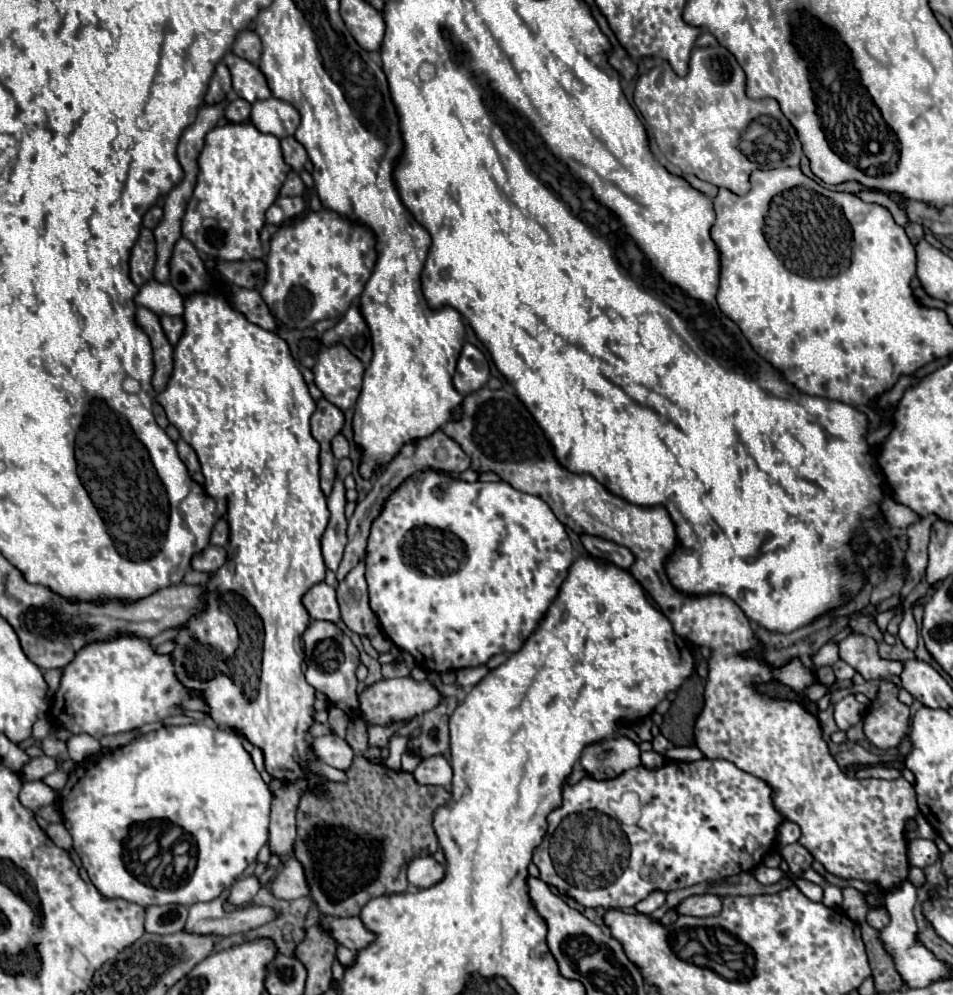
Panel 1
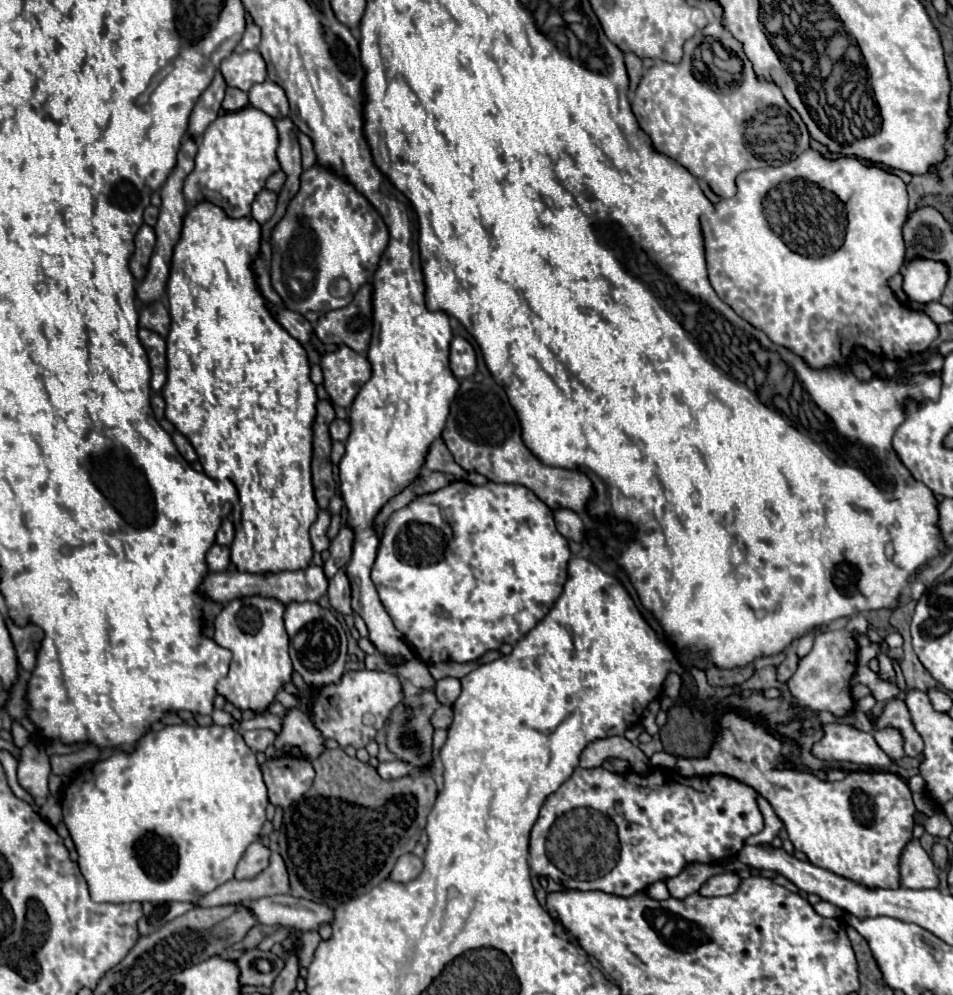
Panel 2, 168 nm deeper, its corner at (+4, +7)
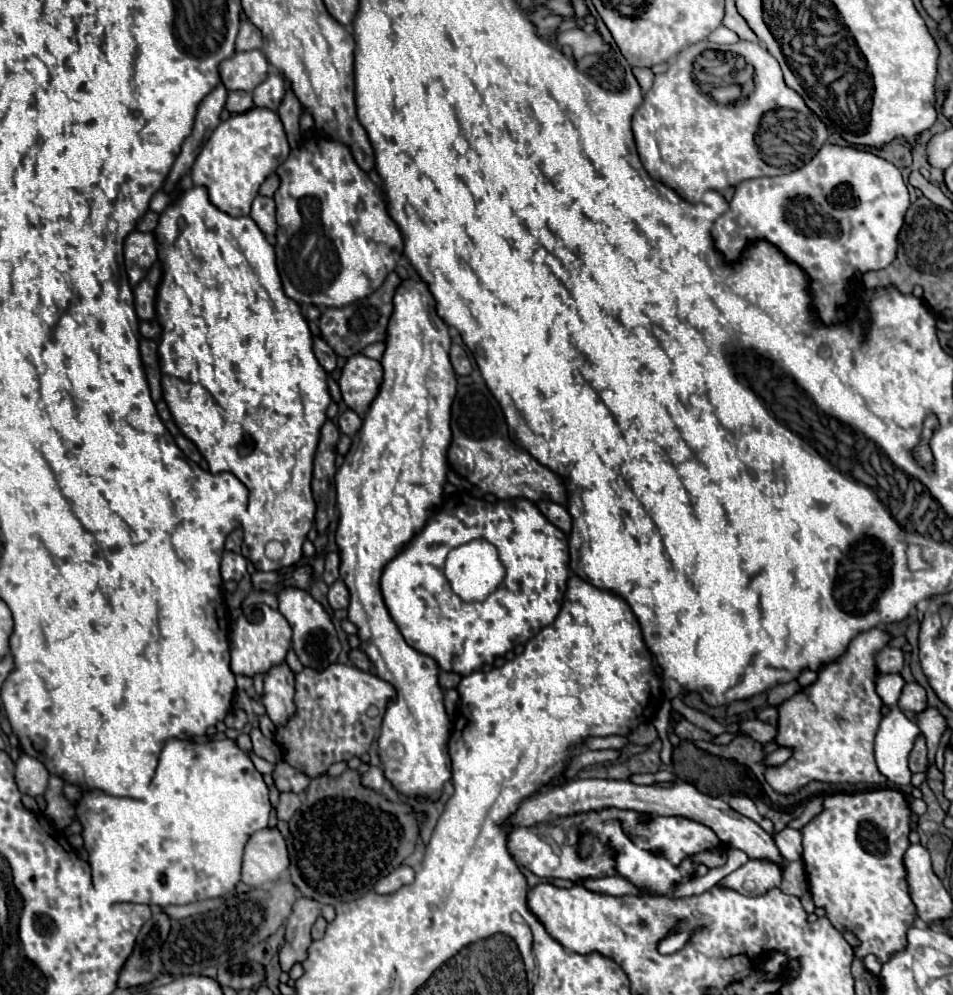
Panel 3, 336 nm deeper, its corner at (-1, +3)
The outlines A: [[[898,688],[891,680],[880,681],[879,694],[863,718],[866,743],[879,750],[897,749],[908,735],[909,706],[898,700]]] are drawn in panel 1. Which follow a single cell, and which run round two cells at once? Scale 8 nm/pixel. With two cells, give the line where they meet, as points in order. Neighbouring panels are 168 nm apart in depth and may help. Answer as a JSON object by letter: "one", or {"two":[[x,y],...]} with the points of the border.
{"A":"one"}

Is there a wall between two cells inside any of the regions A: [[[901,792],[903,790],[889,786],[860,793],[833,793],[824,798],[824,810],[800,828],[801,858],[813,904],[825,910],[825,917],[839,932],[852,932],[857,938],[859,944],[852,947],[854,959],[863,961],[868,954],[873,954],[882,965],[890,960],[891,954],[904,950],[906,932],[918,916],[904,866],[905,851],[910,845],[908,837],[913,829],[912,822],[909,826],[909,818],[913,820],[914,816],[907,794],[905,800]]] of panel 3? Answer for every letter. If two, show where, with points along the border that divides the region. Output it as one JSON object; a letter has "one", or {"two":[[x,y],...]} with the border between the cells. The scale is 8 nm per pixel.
{"A":"one"}

